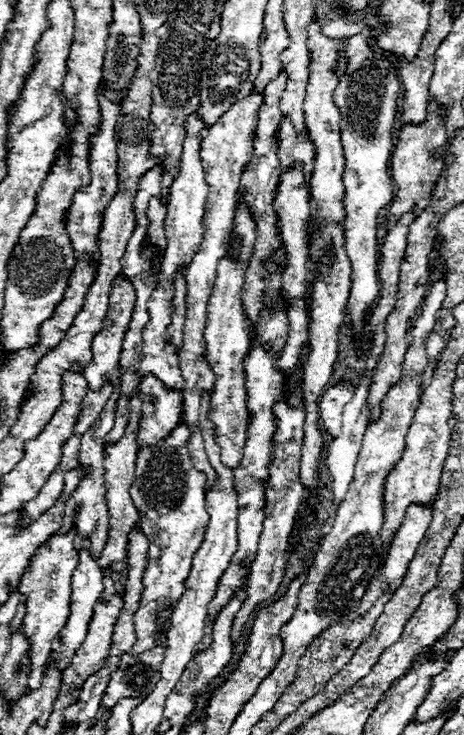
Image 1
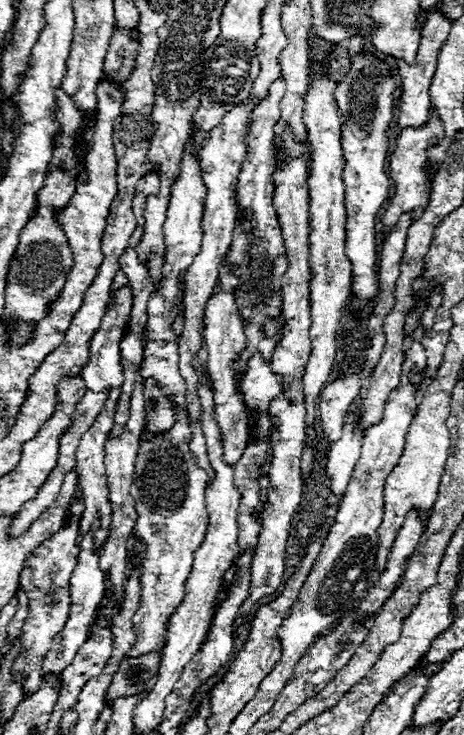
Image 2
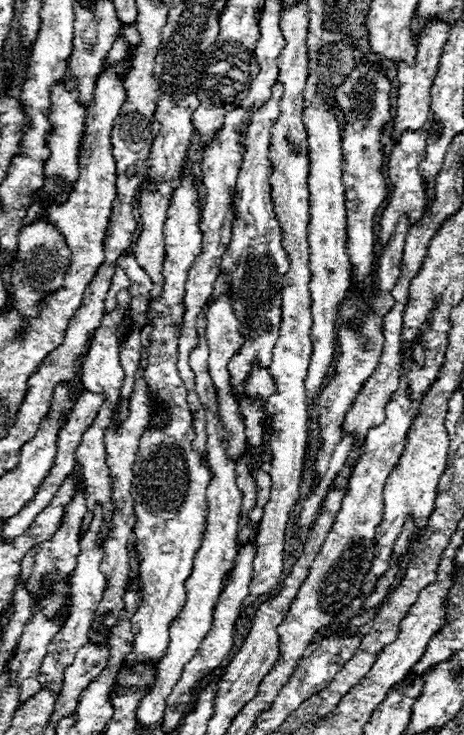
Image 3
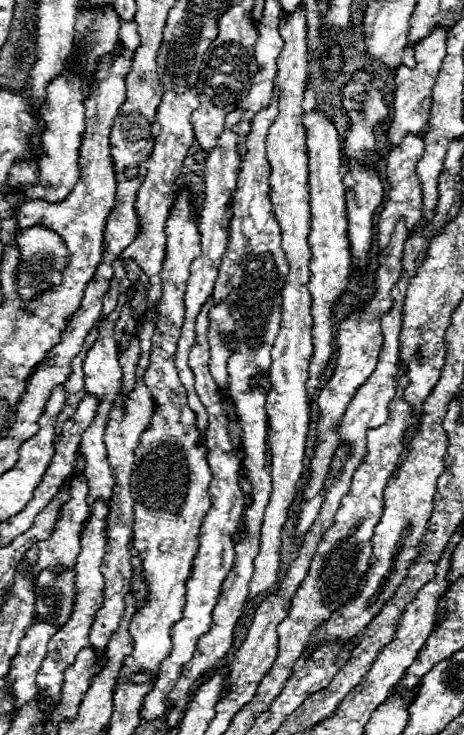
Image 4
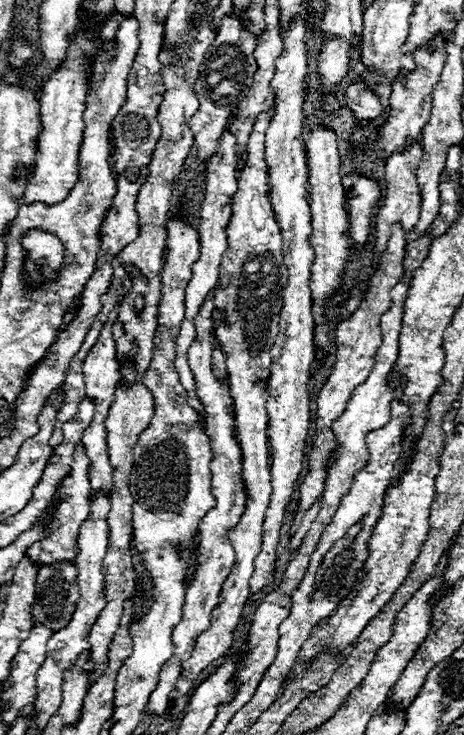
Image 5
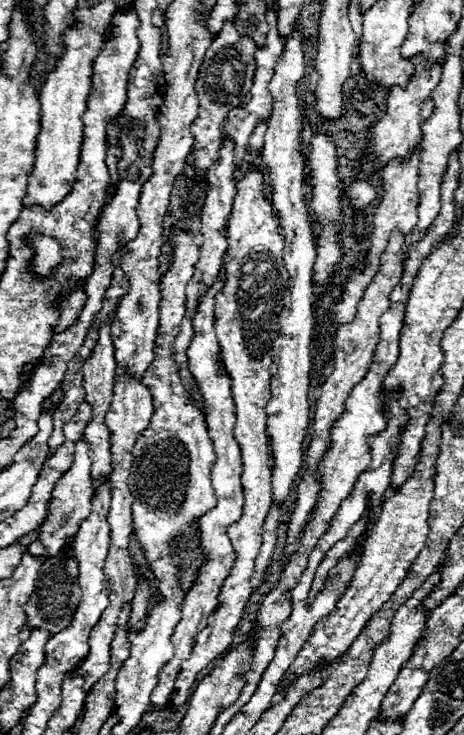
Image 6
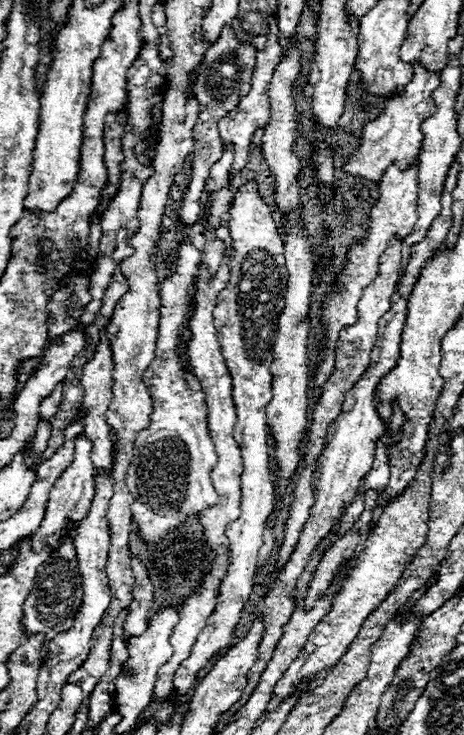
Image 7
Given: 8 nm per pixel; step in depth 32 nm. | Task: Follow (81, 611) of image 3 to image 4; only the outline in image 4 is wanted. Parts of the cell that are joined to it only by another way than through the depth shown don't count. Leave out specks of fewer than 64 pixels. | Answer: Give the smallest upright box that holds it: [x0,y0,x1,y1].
[38,500,108,710]

